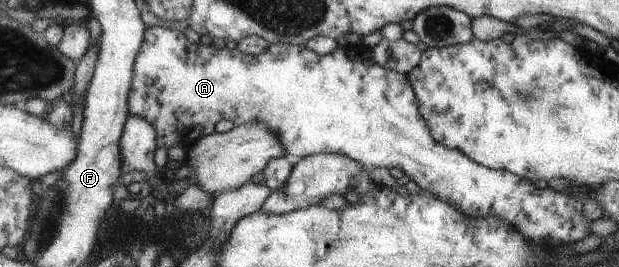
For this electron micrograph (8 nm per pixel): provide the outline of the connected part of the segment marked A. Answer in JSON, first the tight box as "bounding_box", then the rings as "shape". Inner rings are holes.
{"bounding_box":[129,24,593,248],"shape":[[[166,24],[147,27],[145,44],[142,45],[136,57],[135,75],[129,94],[129,114],[132,117],[145,118],[150,122],[156,129],[158,146],[163,147],[165,150],[174,148],[174,146],[190,146],[194,140],[212,134],[214,130],[216,130],[216,124],[218,124],[222,118],[231,120],[234,125],[263,122],[280,137],[280,140],[285,146],[285,152],[294,160],[320,153],[336,153],[357,160],[367,169],[373,167],[386,167],[387,169],[398,168],[402,170],[404,175],[408,176],[410,180],[418,184],[421,190],[434,192],[436,196],[453,204],[469,217],[484,218],[492,215],[503,218],[504,221],[512,223],[513,226],[521,231],[525,237],[528,237],[530,241],[543,248],[545,246],[552,246],[552,248],[554,248],[554,246],[558,247],[561,244],[569,245],[573,242],[578,242],[578,240],[584,240],[586,236],[593,234],[592,230],[590,230],[590,228],[592,228],[592,221],[584,216],[582,210],[584,210],[585,202],[580,197],[575,197],[570,192],[556,192],[554,188],[548,186],[541,187],[538,183],[522,178],[509,170],[491,169],[490,167],[478,164],[464,151],[444,146],[441,142],[438,142],[430,130],[429,123],[422,116],[421,110],[419,109],[418,97],[409,76],[399,73],[398,71],[386,70],[386,67],[380,66],[375,60],[372,60],[372,48],[368,48],[368,46],[352,46],[352,48],[338,47],[334,52],[321,55],[320,53],[311,51],[306,46],[298,46],[290,43],[274,43],[261,55],[249,55],[238,48],[217,48],[211,44],[205,47],[204,44],[201,43],[195,44],[188,42],[188,38],[184,36],[182,31],[172,30],[168,28]]]}

